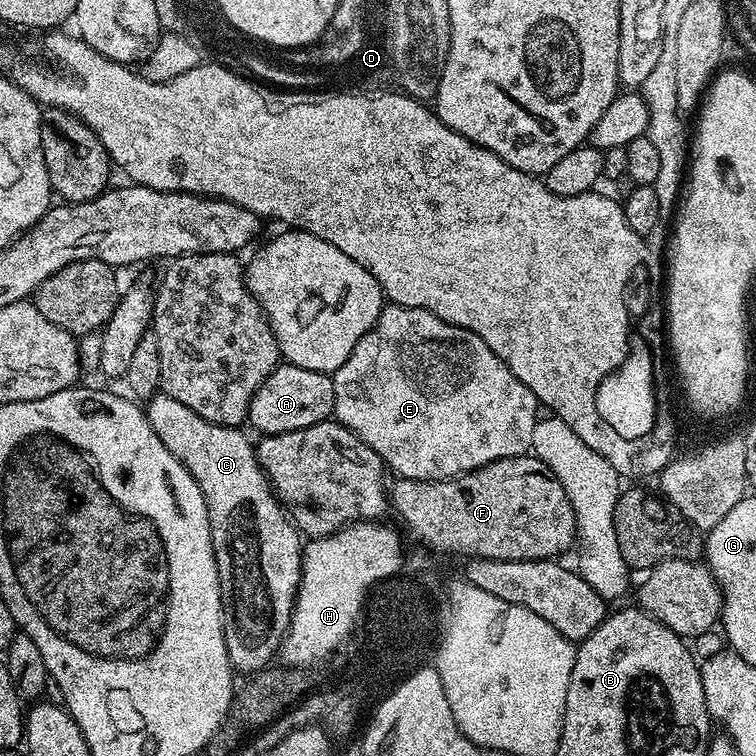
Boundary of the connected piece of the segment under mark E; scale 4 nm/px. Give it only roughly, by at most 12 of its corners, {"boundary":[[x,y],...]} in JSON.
{"boundary":[[385,303],[334,419],[397,477],[523,456],[536,395],[470,330]]}

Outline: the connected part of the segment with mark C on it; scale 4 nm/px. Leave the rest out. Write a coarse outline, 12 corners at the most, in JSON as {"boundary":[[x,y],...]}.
{"boundary":[[146,415],[202,490],[237,673],[273,663],[304,557],[240,428]]}

